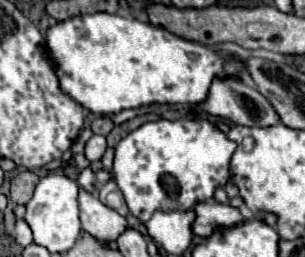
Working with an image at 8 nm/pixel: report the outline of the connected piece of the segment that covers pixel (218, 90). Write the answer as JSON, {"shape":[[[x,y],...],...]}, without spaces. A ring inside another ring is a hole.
{"shape":[[[235,79],[213,83],[211,95],[207,97],[207,103],[201,103],[201,109],[237,125],[273,127],[279,123],[273,105],[247,79],[243,79],[243,83],[235,83]]]}

